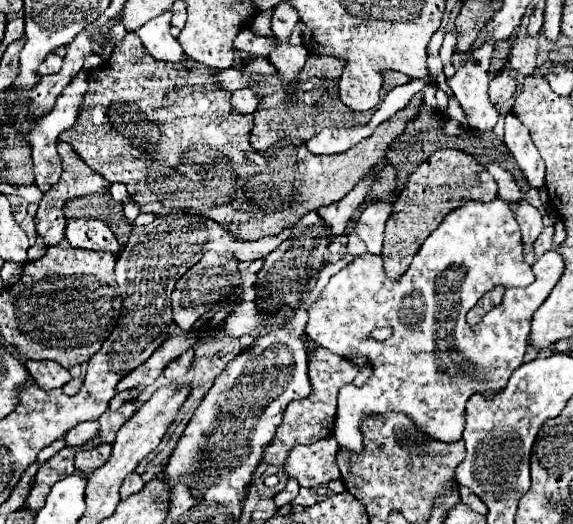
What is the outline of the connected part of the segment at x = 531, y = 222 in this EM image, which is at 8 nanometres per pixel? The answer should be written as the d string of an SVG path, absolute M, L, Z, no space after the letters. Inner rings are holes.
M522 201L522 203L510 203L510 207L514 209L516 213L516 219L522 227L522 245L524 245L524 261L528 265L534 265L536 263L536 255L534 255L534 241L536 237L540 235L542 227L544 227L544 221L542 221L542 215L538 209L534 209L530 203Z

